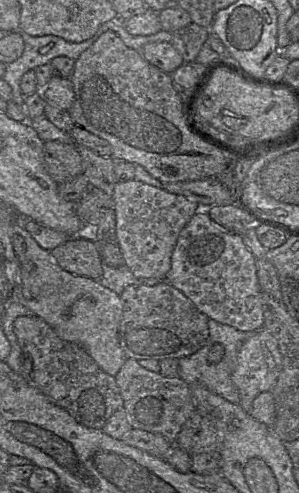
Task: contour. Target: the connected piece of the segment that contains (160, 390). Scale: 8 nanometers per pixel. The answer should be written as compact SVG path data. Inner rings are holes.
M126 359L114 378L132 427L160 434L174 444L182 426L196 410L190 386L178 376L164 377L149 371L134 359Z

